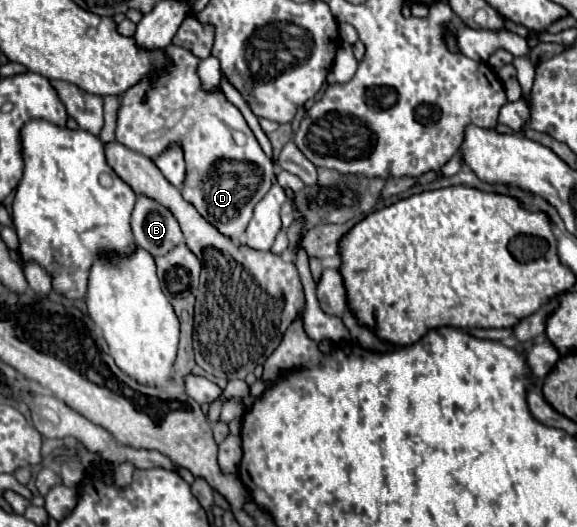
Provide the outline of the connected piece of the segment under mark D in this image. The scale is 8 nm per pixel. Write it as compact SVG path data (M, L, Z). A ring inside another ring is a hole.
M175 45L167 47L165 51L173 59L171 73L161 75L155 85L141 81L121 97L121 107L117 115L117 131L115 131L117 141L151 159L157 157L161 151L165 151L171 143L181 143L185 151L185 163L187 163L183 199L191 203L201 213L201 217L205 217L221 235L229 237L231 241L239 241L253 215L253 207L271 189L273 161L263 153L261 145L253 139L253 131L245 123L241 111L235 105L231 105L223 93L205 93L201 89L201 81L197 75L199 59L191 51L183 47L175 47ZM237 131L245 135L245 141L241 145L233 137Z

